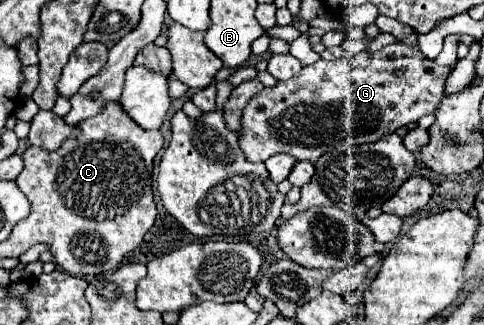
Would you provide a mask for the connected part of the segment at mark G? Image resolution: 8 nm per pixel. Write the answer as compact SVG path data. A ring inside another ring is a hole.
M404 42L388 44L378 52L364 50L334 62L320 58L316 64L304 66L290 80L264 88L260 96L256 94L246 104L240 118L240 150L250 162L264 162L280 152L290 154L298 162L316 162L324 152L332 152L342 144L354 146L380 140L380 136L410 126L424 114L434 112L444 98L444 76L448 76L448 66L438 66L434 60L426 58L418 46Z

